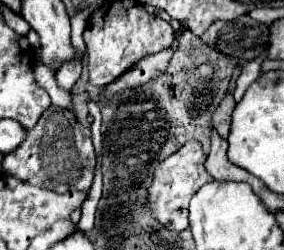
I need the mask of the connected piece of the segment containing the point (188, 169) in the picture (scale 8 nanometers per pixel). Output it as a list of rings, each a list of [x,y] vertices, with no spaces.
[[[189,141],[177,153],[173,153],[165,161],[161,161],[155,169],[155,175],[153,175],[155,179],[153,179],[153,185],[149,187],[149,205],[151,205],[157,221],[161,221],[171,231],[183,231],[189,227],[189,221],[187,221],[189,199],[195,195],[195,191],[201,185],[205,185],[213,179],[205,171],[203,163],[205,163],[205,155],[201,151],[201,145],[197,141]]]

